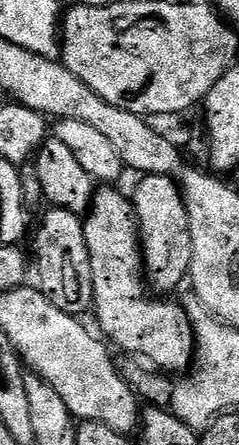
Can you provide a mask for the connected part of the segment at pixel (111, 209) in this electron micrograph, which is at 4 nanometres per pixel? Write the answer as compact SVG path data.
M99 187L93 193L92 204L84 218L86 250L90 250L90 274L94 286L92 308L104 331L103 339L117 353L137 356L137 361L159 373L187 373L193 367L196 348L192 323L179 303L171 304L168 298L151 300L148 297L150 288L146 283L135 205L114 188Z

